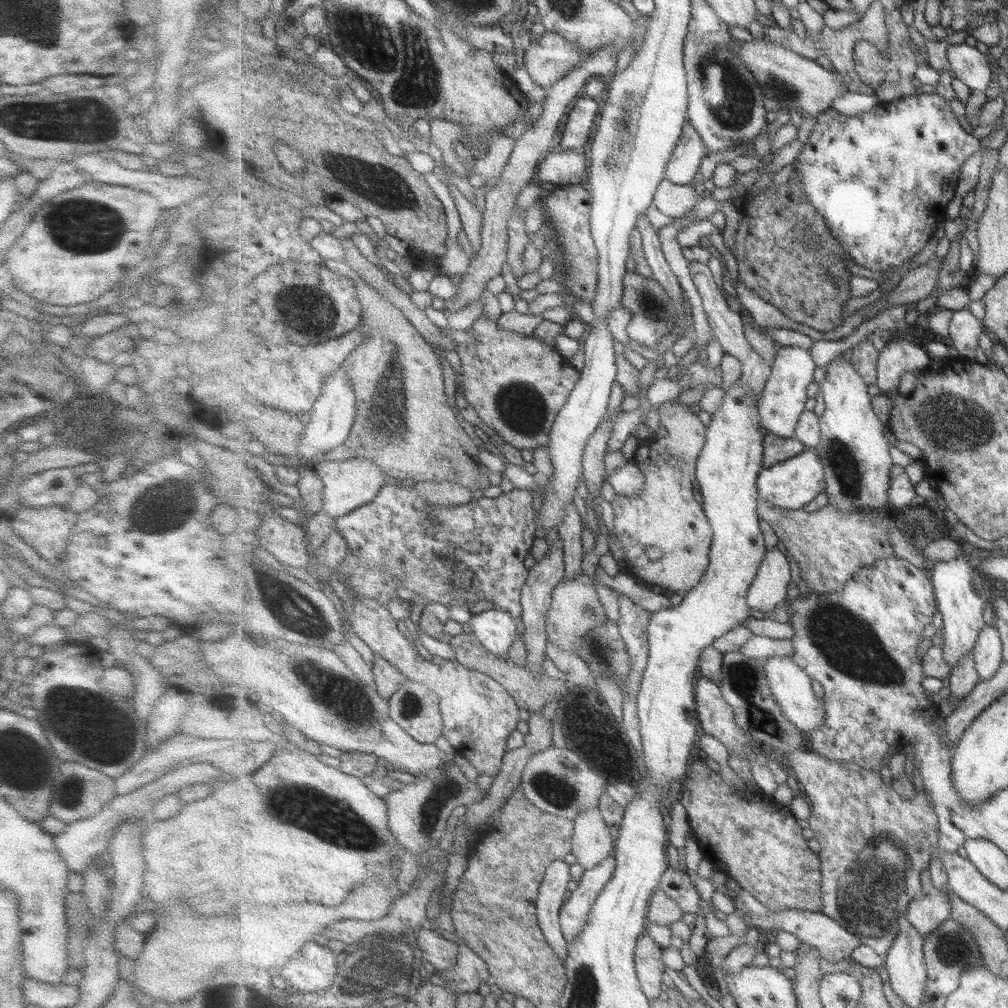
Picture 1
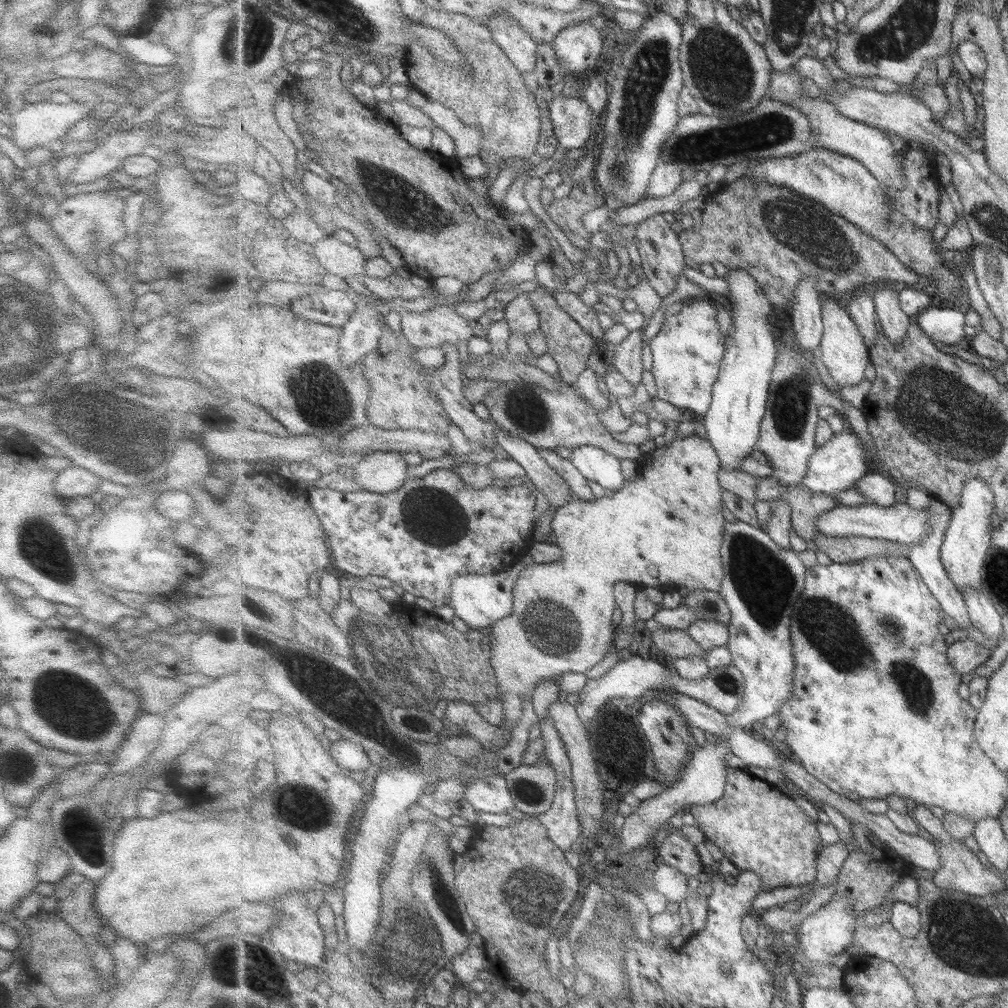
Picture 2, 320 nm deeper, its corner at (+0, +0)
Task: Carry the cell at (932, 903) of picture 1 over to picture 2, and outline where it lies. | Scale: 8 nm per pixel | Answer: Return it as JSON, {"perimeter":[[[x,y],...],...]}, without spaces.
{"perimeter":[[[915,805],[913,808],[913,815],[918,824],[923,827],[927,833],[931,834],[935,839],[935,847],[937,851],[941,852],[941,866],[936,870],[933,880],[937,883],[939,888],[945,890],[958,890],[973,896],[985,897],[997,893],[998,890],[1007,890],[1007,884],[1001,876],[1001,872],[992,867],[987,868],[979,856],[969,850],[962,840],[953,840],[949,836],[949,832],[943,821],[935,814],[931,814],[929,807]]]}

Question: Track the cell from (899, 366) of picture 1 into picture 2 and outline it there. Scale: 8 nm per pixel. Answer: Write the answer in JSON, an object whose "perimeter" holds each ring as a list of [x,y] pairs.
{"perimeter":[[[883,287],[874,294],[878,322],[882,324],[886,337],[899,344],[907,334],[911,318],[899,302],[900,292],[895,288]]]}

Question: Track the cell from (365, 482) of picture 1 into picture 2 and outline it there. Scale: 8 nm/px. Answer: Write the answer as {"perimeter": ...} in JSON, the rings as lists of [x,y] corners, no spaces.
{"perimeter":[[[371,452],[354,468],[358,483],[365,491],[374,493],[396,491],[410,478],[409,465],[400,452]]]}

